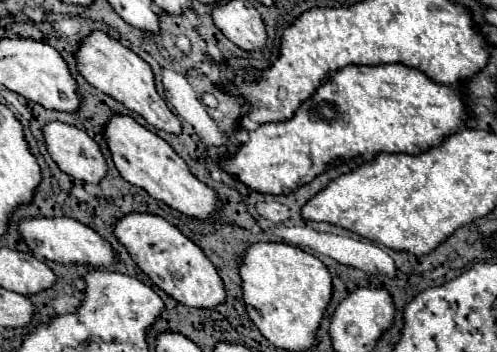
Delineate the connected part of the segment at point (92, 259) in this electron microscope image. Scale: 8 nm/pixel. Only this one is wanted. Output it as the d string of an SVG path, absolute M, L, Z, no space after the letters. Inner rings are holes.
M23 217L19 221L19 233L27 247L41 259L59 261L65 265L85 263L91 267L107 267L115 261L111 245L105 245L105 241L93 229L71 217Z

